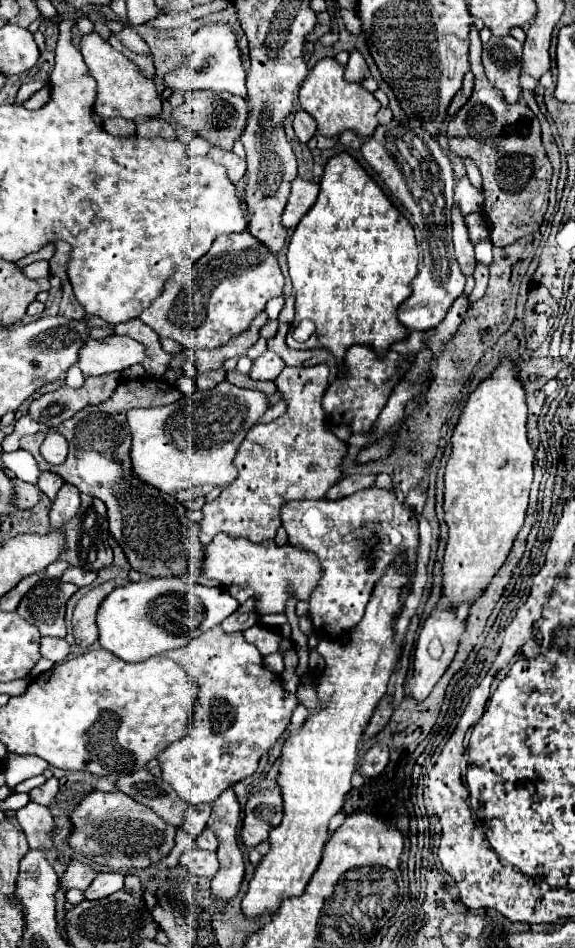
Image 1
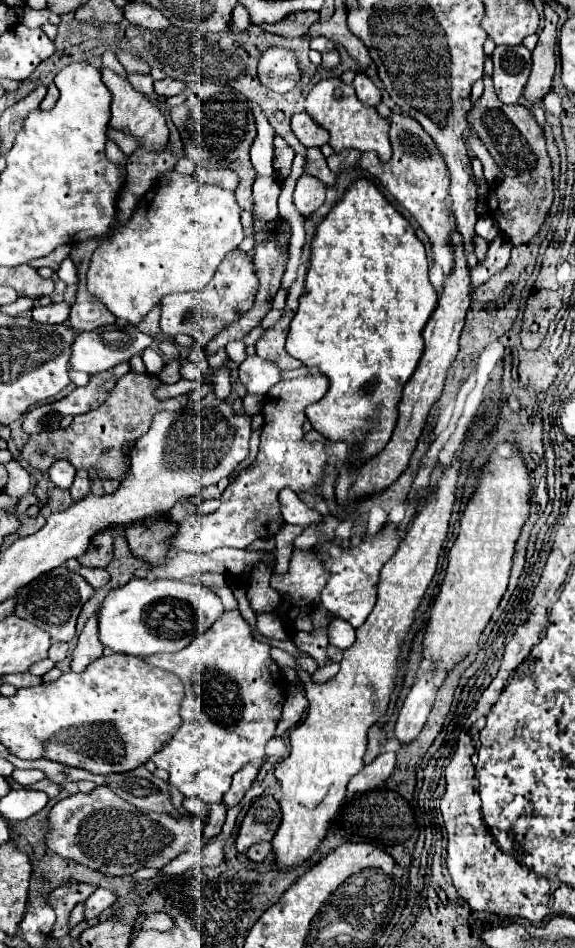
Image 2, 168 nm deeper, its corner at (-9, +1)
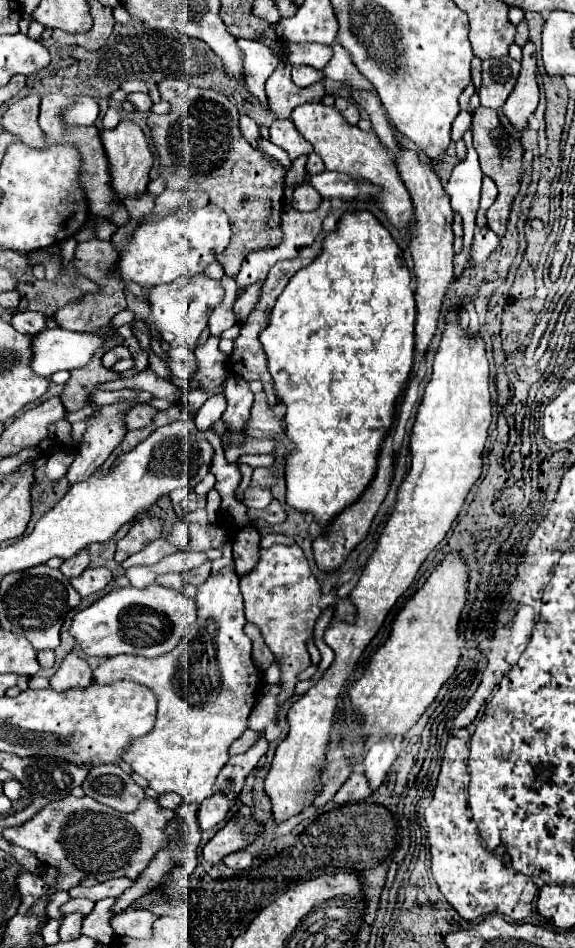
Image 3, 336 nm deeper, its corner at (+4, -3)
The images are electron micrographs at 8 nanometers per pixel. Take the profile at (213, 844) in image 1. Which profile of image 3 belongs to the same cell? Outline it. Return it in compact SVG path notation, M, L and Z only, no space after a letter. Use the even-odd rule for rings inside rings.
M216 792L212 794L212 798L206 798L202 804L200 804L200 810L198 810L198 822L200 822L200 828L202 830L210 830L214 828L218 822L222 822L226 818L226 814L230 812L230 808L236 804L234 798L222 794L222 792Z

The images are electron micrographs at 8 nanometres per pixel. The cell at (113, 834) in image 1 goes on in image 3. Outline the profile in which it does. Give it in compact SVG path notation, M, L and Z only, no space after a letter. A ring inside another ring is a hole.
M66 796L64 800L46 804L34 818L30 818L22 826L4 828L2 836L10 844L30 850L44 866L52 866L58 870L56 884L52 884L48 888L48 894L32 904L32 914L36 914L42 924L46 924L48 898L58 890L70 890L78 886L84 878L94 878L98 882L110 880L108 876L138 878L138 874L148 866L152 856L166 842L164 826L168 824L168 820L172 820L172 814L172 810L160 808L154 798L144 798L136 812L122 814L88 796Z

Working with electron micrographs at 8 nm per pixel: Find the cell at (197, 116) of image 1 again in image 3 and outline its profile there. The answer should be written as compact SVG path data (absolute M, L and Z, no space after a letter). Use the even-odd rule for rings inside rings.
M168 78L158 82L162 100L172 104L170 114L148 116L148 128L154 146L160 156L158 174L164 178L170 190L202 190L208 194L210 204L222 208L232 226L232 240L224 254L218 254L218 262L224 274L236 278L240 264L252 250L264 250L280 246L282 242L282 190L284 190L284 166L252 148L240 128L238 110L220 92L192 88L180 78Z

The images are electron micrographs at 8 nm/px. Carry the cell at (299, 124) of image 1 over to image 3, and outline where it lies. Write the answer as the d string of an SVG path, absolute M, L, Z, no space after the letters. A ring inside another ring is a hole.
M274 120L270 126L270 142L284 148L290 154L290 160L296 160L302 154L312 152L312 144L294 128L290 120Z

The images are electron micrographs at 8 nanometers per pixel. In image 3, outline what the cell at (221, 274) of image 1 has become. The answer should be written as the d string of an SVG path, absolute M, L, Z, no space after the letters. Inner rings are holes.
M198 274L194 278L182 278L172 284L154 286L150 290L150 326L158 330L172 332L178 340L182 340L190 350L198 346L198 336L208 324L208 316L216 304L220 304L224 296L224 290L218 280L212 280L204 274Z

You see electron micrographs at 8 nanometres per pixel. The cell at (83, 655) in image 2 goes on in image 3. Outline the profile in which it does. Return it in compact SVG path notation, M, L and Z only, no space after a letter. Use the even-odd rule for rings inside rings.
M70 652L58 672L50 678L50 688L56 692L66 692L70 688L88 688L92 684L92 670L90 666Z

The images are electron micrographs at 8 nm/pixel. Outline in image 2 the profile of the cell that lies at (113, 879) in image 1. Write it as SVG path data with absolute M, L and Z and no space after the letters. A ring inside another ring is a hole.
M97 888L87 900L85 900L85 918L91 920L99 916L105 908L109 908L115 902L115 892L109 888Z

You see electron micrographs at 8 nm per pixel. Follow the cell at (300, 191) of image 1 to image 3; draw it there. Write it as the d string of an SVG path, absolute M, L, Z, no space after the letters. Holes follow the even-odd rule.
M304 182L294 192L292 208L296 208L298 212L312 212L320 206L320 202L322 202L322 196L316 194L316 190L312 190L312 186L308 186L308 182Z

